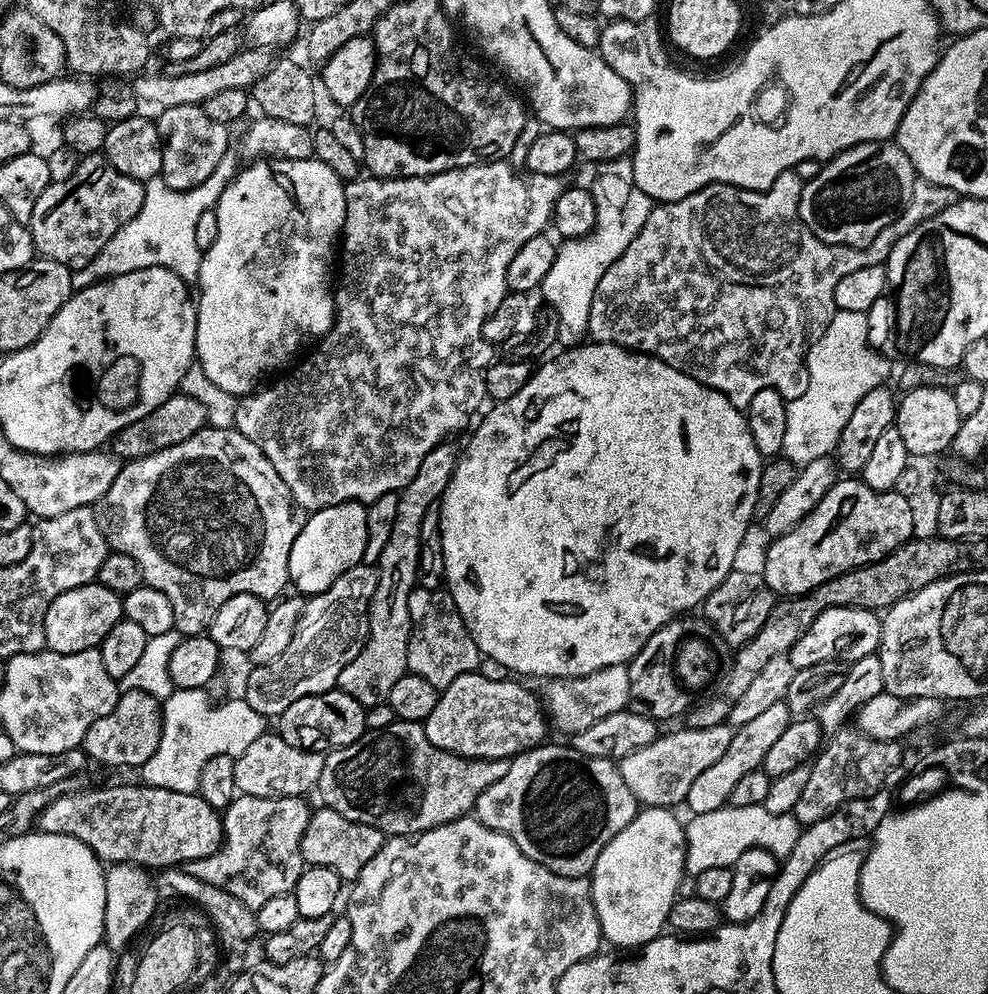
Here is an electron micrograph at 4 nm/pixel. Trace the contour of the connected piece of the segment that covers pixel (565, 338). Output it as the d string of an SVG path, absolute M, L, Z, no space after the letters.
M628 158L606 161L599 165L600 173L596 181L590 184L590 191L596 203L596 226L588 231L587 236L580 236L576 240L564 240L557 247L554 266L550 266L546 278L540 283L539 295L544 295L543 303L558 314L557 341L564 346L575 346L585 339L590 318L590 306L594 302L594 290L598 290L598 282L602 282L602 274L610 270L618 262L618 258L638 238L638 230L646 226L646 218L652 212L654 201L646 192L638 190L638 182L634 182L632 161Z

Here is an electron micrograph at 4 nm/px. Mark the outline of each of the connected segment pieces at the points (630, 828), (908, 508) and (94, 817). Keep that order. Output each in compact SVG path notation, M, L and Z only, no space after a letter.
M644 806L637 811L626 827L598 854L598 862L593 866L590 879L592 882L592 901L598 914L600 934L616 948L643 949L645 944L655 940L665 931L670 910L676 904L679 884L685 878L686 838L684 824L675 816L671 807L653 808Z
M840 478L836 485L786 534L775 537L764 556L762 575L770 590L780 598L801 596L834 578L838 574L848 572L851 568L861 568L867 564L878 562L888 556L895 548L901 548L913 539L916 528L916 516L912 513L913 501L907 500L898 491L879 492L860 478Z
M143 782L135 783L112 784L109 788L88 788L85 792L69 790L41 810L39 831L78 838L78 842L90 846L92 853L105 865L137 864L145 870L186 866L192 860L201 860L219 850L224 840L224 821L221 813L210 806L210 802L206 802L192 790L179 792L155 788Z

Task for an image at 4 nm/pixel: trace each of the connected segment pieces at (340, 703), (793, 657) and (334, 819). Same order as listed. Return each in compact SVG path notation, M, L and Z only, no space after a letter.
M339 690L298 698L298 702L290 702L290 706L286 706L286 710L282 710L278 717L278 735L290 742L290 746L298 746L298 750L327 754L333 748L350 746L365 735L365 711L364 705Z
M838 606L830 610L822 610L814 622L810 622L810 630L794 642L794 646L786 653L788 661L796 668L818 666L818 662L839 660L851 662L873 655L880 646L880 626L882 620L873 609Z
M320 806L313 811L310 822L306 824L306 834L302 834L302 858L305 865L328 867L340 876L341 881L352 882L358 874L362 874L362 866L366 866L366 862L370 862L370 858L374 858L374 854L378 854L378 850L383 848L385 839L385 833L378 831L374 826L354 822L346 818L346 814L338 814L338 810Z

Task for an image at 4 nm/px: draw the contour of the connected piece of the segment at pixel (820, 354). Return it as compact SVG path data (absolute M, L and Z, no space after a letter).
M837 310L831 322L808 350L808 385L802 398L788 401L786 438L782 442L783 459L795 466L814 462L814 458L832 456L842 430L854 406L862 402L862 394L881 387L888 376L888 364L872 349L868 341L868 319L862 312Z

